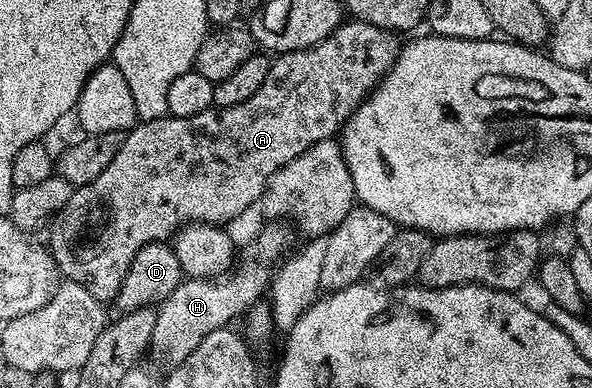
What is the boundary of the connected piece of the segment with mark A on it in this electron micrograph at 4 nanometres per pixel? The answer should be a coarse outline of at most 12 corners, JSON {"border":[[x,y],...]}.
{"border":[[345,20],[243,104],[138,121],[47,249],[109,304],[139,248],[229,224],[392,68]]}

